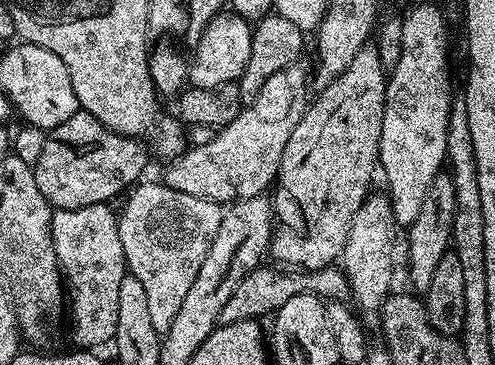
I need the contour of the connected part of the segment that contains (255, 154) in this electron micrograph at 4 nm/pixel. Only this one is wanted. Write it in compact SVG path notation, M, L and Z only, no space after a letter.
M298 61L287 69L279 69L259 89L259 97L242 106L235 121L220 128L208 145L189 147L172 160L166 166L169 168L163 175L164 183L179 193L191 193L191 197L212 199L222 205L265 195L274 186L287 141L311 99L308 83L311 71L303 64Z

